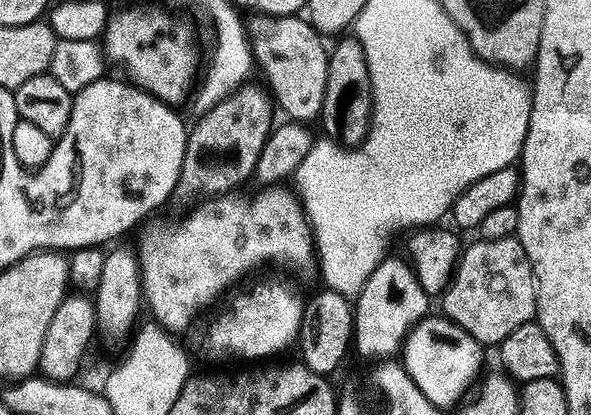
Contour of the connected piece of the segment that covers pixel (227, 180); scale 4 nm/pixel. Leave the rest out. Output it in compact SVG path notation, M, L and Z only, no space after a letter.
M241 86L227 100L202 114L201 121L190 130L183 171L176 184L174 200L191 207L203 200L212 200L236 192L256 174L267 139L275 128L272 96L262 87Z

